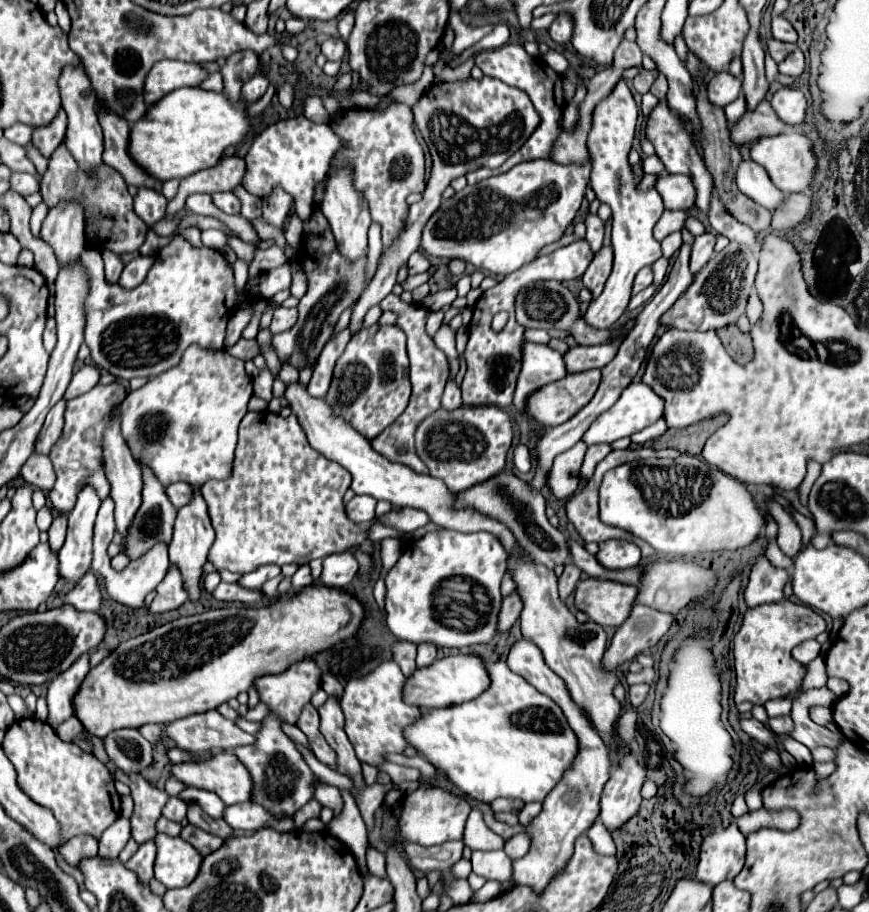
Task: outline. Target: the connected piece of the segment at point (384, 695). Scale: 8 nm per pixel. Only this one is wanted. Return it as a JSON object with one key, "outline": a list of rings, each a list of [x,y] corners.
{"outline":[[[383,661],[369,675],[349,681],[341,699],[341,711],[345,717],[345,733],[359,757],[359,761],[379,765],[385,753],[403,753],[407,741],[403,729],[413,723],[421,713],[415,705],[407,705],[401,699],[405,675],[393,661]]]}

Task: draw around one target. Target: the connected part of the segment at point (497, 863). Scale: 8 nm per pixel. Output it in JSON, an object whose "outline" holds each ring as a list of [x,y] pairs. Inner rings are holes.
{"outline":[[[473,851],[471,857],[473,871],[487,881],[499,881],[501,891],[509,891],[515,883],[513,879],[513,861],[505,851]]]}

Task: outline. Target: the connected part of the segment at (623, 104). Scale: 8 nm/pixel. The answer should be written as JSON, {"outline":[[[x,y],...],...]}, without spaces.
{"outline":[[[621,79],[615,89],[597,105],[593,113],[593,129],[589,131],[589,153],[593,159],[591,171],[591,189],[601,203],[607,203],[613,211],[613,229],[611,229],[611,245],[613,245],[613,271],[605,283],[603,293],[591,301],[585,321],[595,329],[609,329],[621,313],[627,309],[631,297],[631,285],[637,271],[645,265],[655,263],[661,257],[661,245],[653,239],[653,227],[661,217],[663,201],[655,189],[639,189],[635,183],[631,165],[627,155],[631,151],[633,135],[637,123],[637,105],[627,83]]]}

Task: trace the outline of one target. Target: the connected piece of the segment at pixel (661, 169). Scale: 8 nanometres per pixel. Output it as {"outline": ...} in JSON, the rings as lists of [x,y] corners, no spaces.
{"outline":[[[651,155],[651,157],[643,159],[643,171],[651,173],[651,175],[663,175],[665,173],[665,165],[659,161],[657,155]]]}

